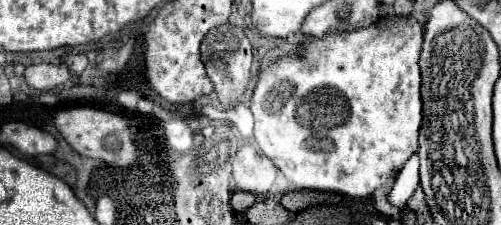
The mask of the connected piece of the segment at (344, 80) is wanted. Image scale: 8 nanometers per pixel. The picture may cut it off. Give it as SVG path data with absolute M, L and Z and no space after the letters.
M398 16L394 20L382 18L368 28L360 28L354 32L340 32L340 34L326 34L324 38L304 38L306 50L296 56L282 58L280 62L272 64L266 72L258 74L258 82L252 94L252 114L256 120L254 138L260 150L276 162L276 168L298 188L298 190L328 190L348 194L352 198L370 196L376 188L384 186L388 178L398 172L404 162L410 158L412 152L418 150L418 130L422 122L422 106L420 106L420 46L422 46L422 26L412 16Z

